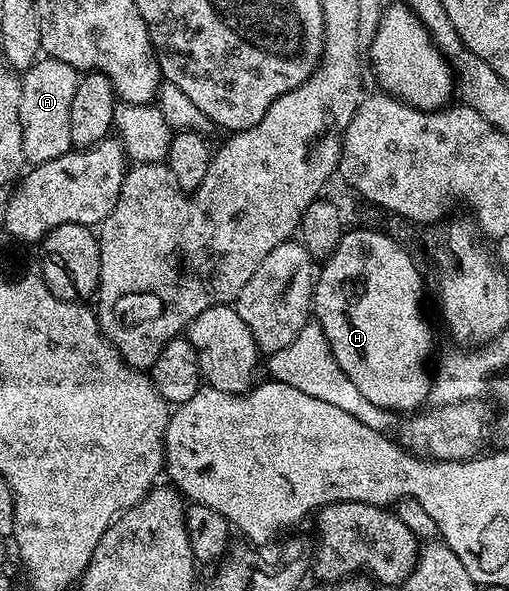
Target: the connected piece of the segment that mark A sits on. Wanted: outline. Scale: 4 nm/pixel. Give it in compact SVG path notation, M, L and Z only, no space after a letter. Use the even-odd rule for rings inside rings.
M47 56L35 61L32 68L21 74L20 127L24 139L24 155L31 166L71 152L72 130L68 127L68 118L79 76L79 70L68 63L60 63L60 59Z

